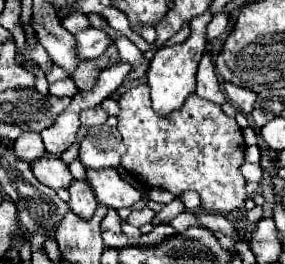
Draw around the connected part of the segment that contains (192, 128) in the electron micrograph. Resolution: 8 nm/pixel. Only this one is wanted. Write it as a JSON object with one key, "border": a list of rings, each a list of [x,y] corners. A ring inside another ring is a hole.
{"border":[[[137,82],[121,94],[117,120],[117,130],[127,146],[121,166],[143,186],[161,186],[175,196],[195,190],[207,212],[227,214],[243,208],[247,192],[239,166],[245,160],[245,142],[235,118],[229,118],[219,104],[191,94],[179,110],[159,116],[151,108],[149,86]]]}

